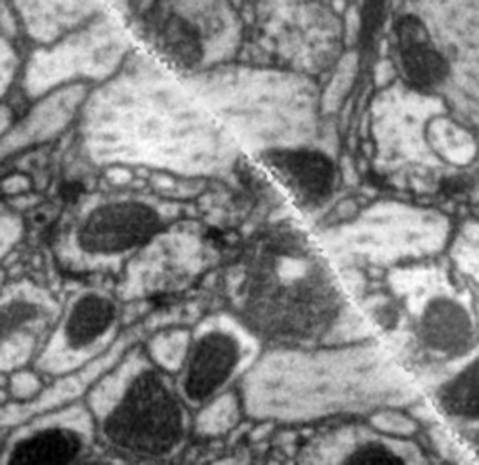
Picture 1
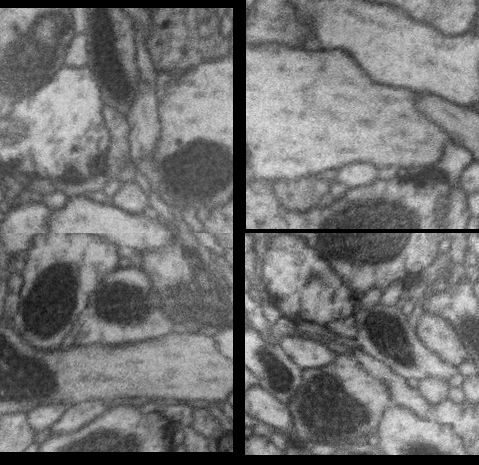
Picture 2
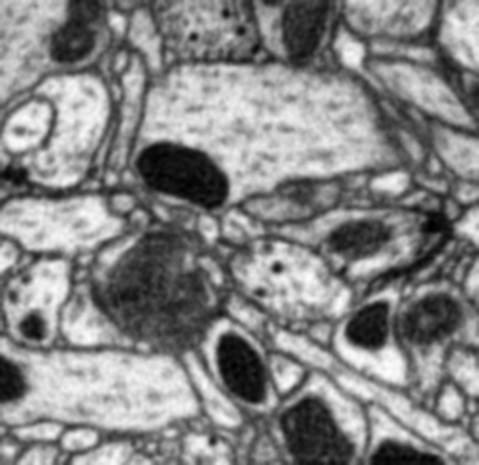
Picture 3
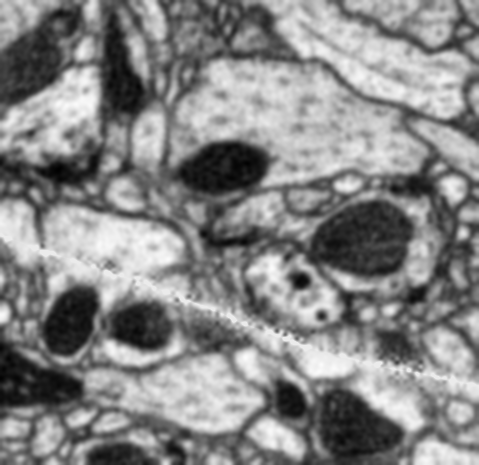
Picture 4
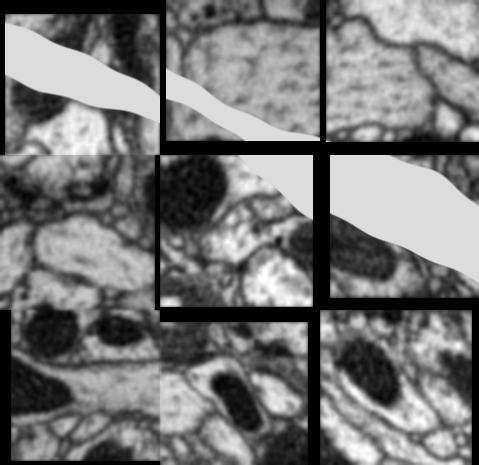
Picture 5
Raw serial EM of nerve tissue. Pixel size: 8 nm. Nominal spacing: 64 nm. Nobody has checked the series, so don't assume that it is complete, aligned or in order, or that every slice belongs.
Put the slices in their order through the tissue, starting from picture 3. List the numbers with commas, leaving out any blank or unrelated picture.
3, 1, 5, 2, 4

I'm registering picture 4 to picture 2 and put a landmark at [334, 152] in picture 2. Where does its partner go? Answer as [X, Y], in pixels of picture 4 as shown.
[335, 162]

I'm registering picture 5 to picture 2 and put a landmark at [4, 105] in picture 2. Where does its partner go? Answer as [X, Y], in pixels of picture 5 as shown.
[14, 135]

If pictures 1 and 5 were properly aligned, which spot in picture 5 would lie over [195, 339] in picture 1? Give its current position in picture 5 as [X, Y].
[244, 377]

